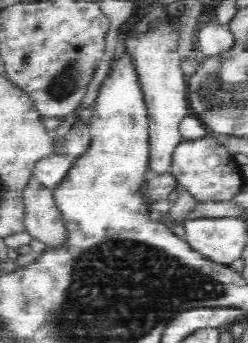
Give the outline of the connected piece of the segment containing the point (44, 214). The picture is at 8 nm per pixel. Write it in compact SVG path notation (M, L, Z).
M33 177L23 189L25 230L44 243L46 249L55 248L65 242L66 228L50 190Z

